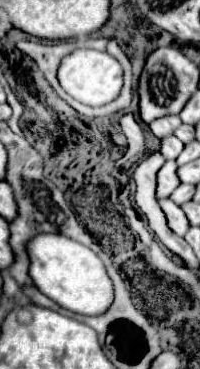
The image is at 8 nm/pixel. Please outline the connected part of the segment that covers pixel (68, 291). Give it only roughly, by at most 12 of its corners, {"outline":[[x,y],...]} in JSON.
{"outline":[[63,234],[29,242],[35,286],[101,316],[113,304],[103,260]]}

